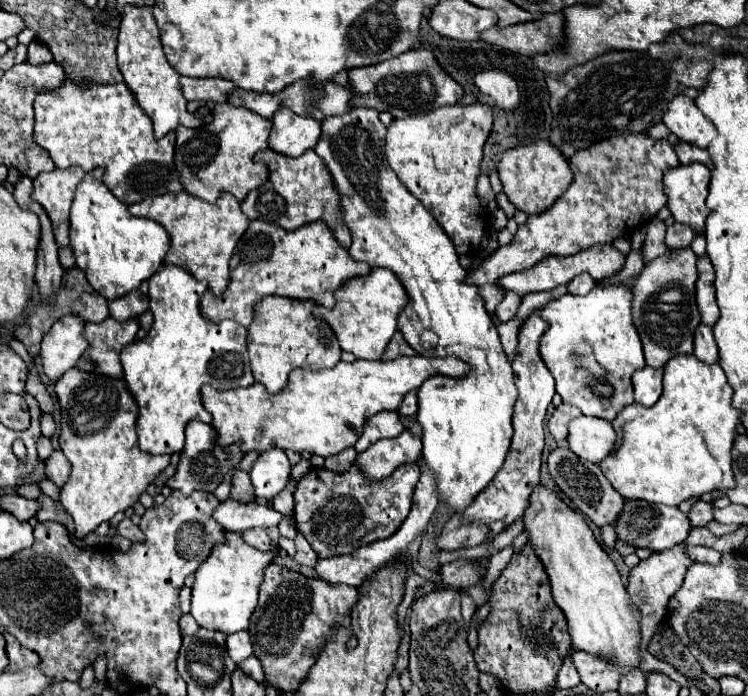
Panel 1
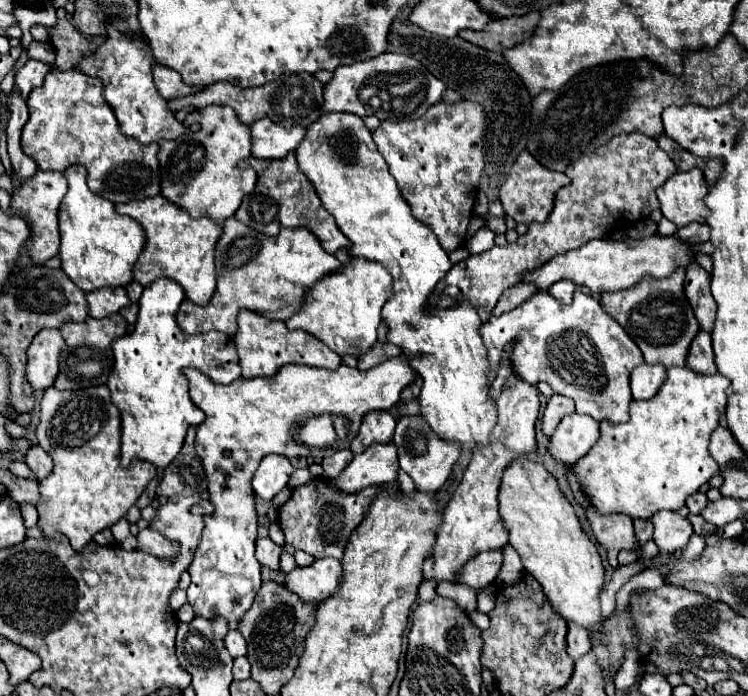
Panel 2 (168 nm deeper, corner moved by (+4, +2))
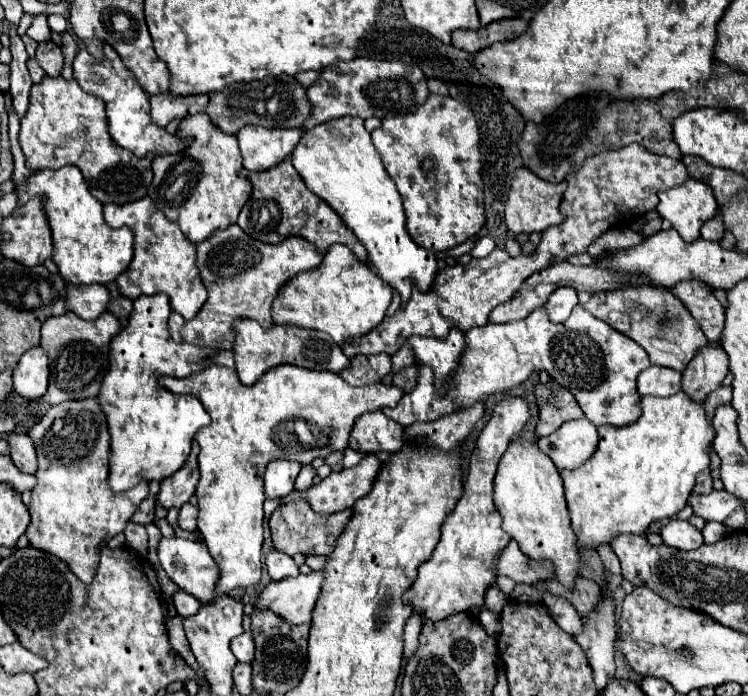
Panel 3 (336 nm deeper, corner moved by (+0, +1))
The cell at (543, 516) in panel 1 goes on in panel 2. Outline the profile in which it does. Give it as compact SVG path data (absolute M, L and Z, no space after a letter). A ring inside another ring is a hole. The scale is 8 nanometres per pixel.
M525 455L505 467L499 487L499 515L509 531L509 543L519 553L525 571L535 577L551 605L563 619L591 627L601 619L599 591L605 581L605 567L597 547L581 531L571 503L563 497L555 477Z

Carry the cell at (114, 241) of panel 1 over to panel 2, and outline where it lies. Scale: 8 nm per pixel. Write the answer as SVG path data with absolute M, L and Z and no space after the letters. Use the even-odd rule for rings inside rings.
M71 165L63 171L67 179L67 195L59 205L59 233L61 233L61 269L83 291L101 287L125 287L131 283L131 271L143 249L143 229L131 217L119 215L107 199L89 191L83 165Z

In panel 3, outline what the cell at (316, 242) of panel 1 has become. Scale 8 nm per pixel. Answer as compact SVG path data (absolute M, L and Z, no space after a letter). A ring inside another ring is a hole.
M231 224L231 228L219 230L215 232L215 236L209 236L207 240L197 244L197 256L201 278L209 292L209 298L193 320L185 320L173 312L169 318L169 330L177 342L185 340L193 344L205 344L209 348L233 346L233 322L239 316L259 320L263 328L271 328L271 306L273 300L279 296L279 290L293 276L313 270L323 262L323 256L309 240L289 236L279 244L265 244L247 236L237 224Z

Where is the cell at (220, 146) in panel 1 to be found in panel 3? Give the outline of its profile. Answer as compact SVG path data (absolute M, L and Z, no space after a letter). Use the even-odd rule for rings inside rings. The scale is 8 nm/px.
M207 114L185 118L183 132L185 136L193 136L193 142L183 152L155 156L155 176L147 194L169 220L181 226L189 240L203 242L217 228L227 228L237 222L241 208L251 196L251 182L241 176L243 156L237 136L215 128Z

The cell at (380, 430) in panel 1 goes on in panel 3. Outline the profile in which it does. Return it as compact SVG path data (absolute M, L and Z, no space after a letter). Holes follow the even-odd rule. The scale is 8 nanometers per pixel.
M381 410L359 416L353 426L349 448L371 454L371 452L399 452L403 446L401 440L403 428L387 418Z

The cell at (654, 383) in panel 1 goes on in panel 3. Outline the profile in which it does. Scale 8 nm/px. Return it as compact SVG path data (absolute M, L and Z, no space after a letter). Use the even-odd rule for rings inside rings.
M649 366L639 374L637 388L641 396L673 396L681 388L681 372L661 366Z

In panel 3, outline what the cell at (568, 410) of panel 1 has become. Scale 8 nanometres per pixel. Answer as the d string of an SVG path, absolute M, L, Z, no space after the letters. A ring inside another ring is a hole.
M551 380L549 384L537 384L535 394L539 404L539 424L537 424L539 436L549 436L563 422L583 416L583 410L579 408L571 392L561 388L555 380Z

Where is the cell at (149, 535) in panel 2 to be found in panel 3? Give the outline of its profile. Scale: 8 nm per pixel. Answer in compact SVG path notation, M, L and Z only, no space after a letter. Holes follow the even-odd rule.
M163 536L159 540L157 546L157 556L159 556L159 564L161 568L167 572L167 576L185 592L189 592L191 596L195 596L197 600L201 600L203 604L207 604L213 598L213 588L217 584L219 578L219 570L215 560L211 560L211 554L207 552L207 546L203 542L193 542L193 540L185 540L179 536L167 538Z

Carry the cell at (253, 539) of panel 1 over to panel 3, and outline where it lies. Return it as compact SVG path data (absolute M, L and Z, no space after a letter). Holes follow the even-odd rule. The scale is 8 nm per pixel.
M271 550L265 558L265 564L267 564L267 570L269 570L269 576L273 580L281 580L281 578L287 578L287 576L297 576L299 574L299 568L295 566L293 558L285 552L279 552L279 550Z

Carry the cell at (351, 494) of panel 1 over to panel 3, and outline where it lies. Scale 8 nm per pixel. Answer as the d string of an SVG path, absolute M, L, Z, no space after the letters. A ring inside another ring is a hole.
M295 500L295 502L279 506L273 512L273 516L269 518L269 528L271 528L275 548L281 552L287 552L289 556L295 556L295 554L329 556L329 552L333 552L333 548L335 548L337 538L341 536L347 522L351 520L351 516L353 516L351 508L347 508L343 512L335 512L335 514L319 514L313 508L309 508L309 504L305 500Z

